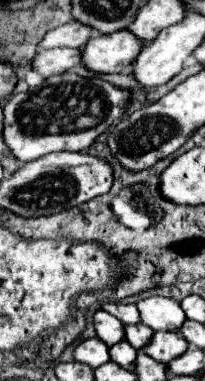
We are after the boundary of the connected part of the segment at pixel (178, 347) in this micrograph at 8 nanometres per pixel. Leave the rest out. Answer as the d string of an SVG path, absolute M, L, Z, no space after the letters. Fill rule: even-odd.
M155 332L155 336L151 338L151 346L143 350L159 362L169 362L185 354L187 348L189 348L189 342L179 332Z

